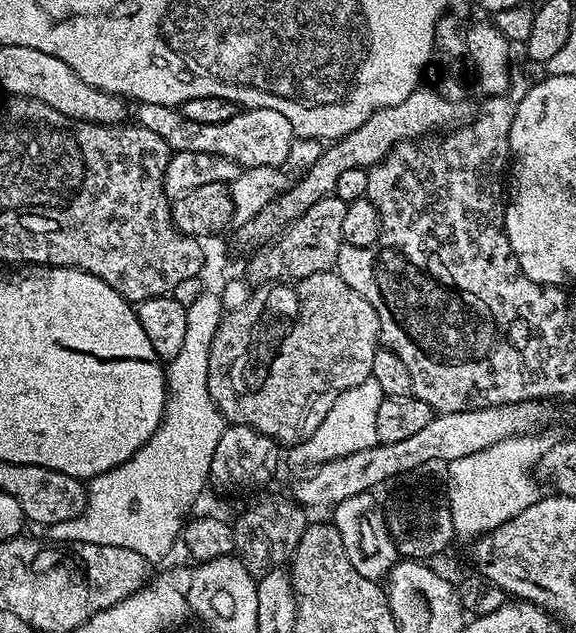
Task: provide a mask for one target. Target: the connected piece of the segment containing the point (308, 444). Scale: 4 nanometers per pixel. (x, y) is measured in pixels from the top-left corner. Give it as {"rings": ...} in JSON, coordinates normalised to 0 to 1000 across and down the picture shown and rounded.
{"rings":[[[642,594],[634,603],[599,616],[575,643],[575,651],[563,660],[554,678],[542,686],[540,692],[530,694],[519,701],[510,701],[498,719],[505,733],[523,738],[556,736],[592,720],[602,720],[627,709],[644,708],[655,703],[656,684],[653,679],[653,654],[658,640],[668,626],[658,605]]]}

